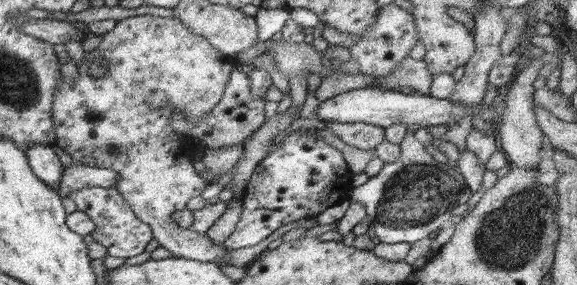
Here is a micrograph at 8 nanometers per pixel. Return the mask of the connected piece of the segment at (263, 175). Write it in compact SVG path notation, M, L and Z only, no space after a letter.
M310 129L292 131L279 149L271 151L258 163L242 196L242 214L234 233L224 241L224 248L236 249L256 246L268 238L280 227L292 222L301 222L302 218L317 218L321 213L341 201L348 200L352 175L340 150L326 143L322 137L311 135Z

